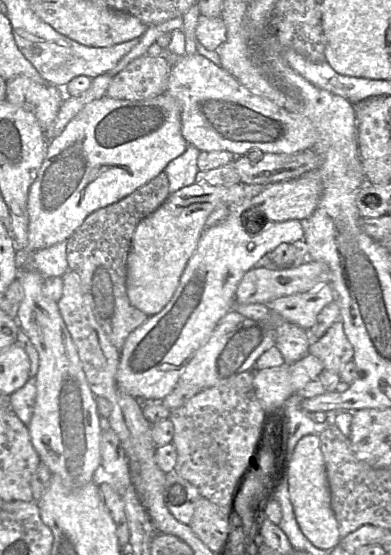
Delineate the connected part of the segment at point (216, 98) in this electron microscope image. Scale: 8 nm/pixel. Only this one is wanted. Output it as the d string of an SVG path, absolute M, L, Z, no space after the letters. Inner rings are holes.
M200 55L177 57L171 66L166 93L174 97L181 108L181 131L185 140L200 151L229 151L240 157L250 151L294 154L313 149L320 133L306 116L292 113L272 100L251 92L221 66Z

